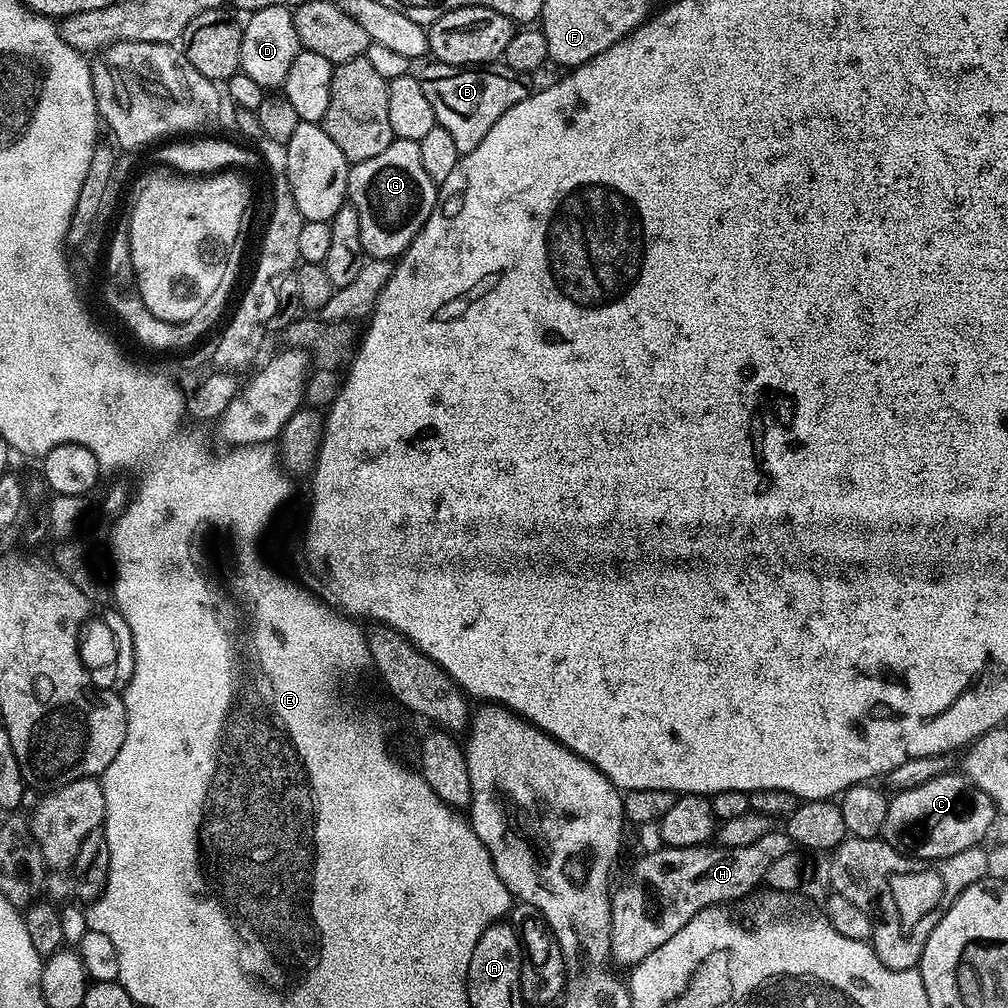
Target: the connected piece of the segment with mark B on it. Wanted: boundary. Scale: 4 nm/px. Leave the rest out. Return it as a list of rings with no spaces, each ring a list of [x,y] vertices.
[[[431,62],[418,72],[422,82],[422,90],[434,106],[434,114],[439,127],[450,130],[454,142],[460,153],[474,150],[490,126],[510,110],[510,106],[518,106],[533,91],[529,77],[525,73],[514,70],[502,62],[493,62],[489,65],[478,64],[463,68],[453,64]]]

